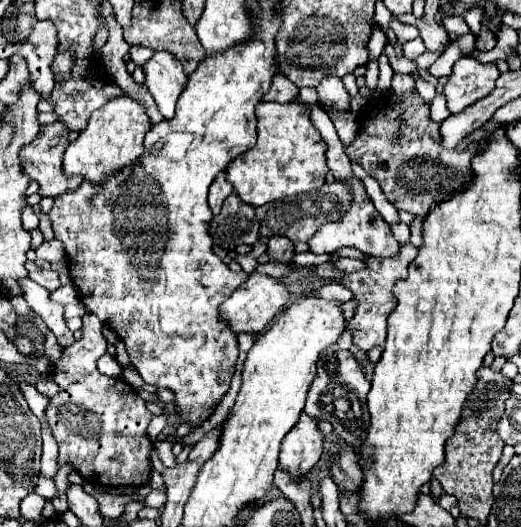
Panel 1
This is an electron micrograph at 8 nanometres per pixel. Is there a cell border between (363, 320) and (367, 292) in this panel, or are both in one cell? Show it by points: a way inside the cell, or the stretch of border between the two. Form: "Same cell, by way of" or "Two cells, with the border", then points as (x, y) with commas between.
Same cell, by way of (374, 313)

